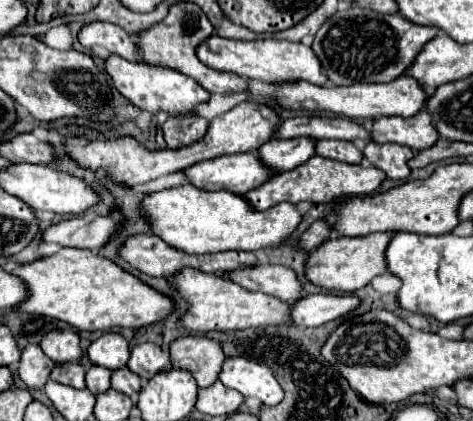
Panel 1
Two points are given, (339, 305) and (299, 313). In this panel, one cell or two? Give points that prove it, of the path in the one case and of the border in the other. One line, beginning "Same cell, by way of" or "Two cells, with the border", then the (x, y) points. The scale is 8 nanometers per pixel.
Same cell, by way of (316, 307)

